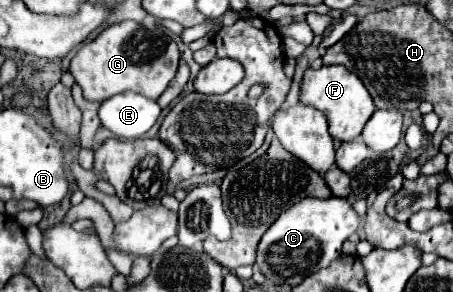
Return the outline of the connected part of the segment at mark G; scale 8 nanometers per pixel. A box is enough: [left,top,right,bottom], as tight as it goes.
[68,21,178,101]

